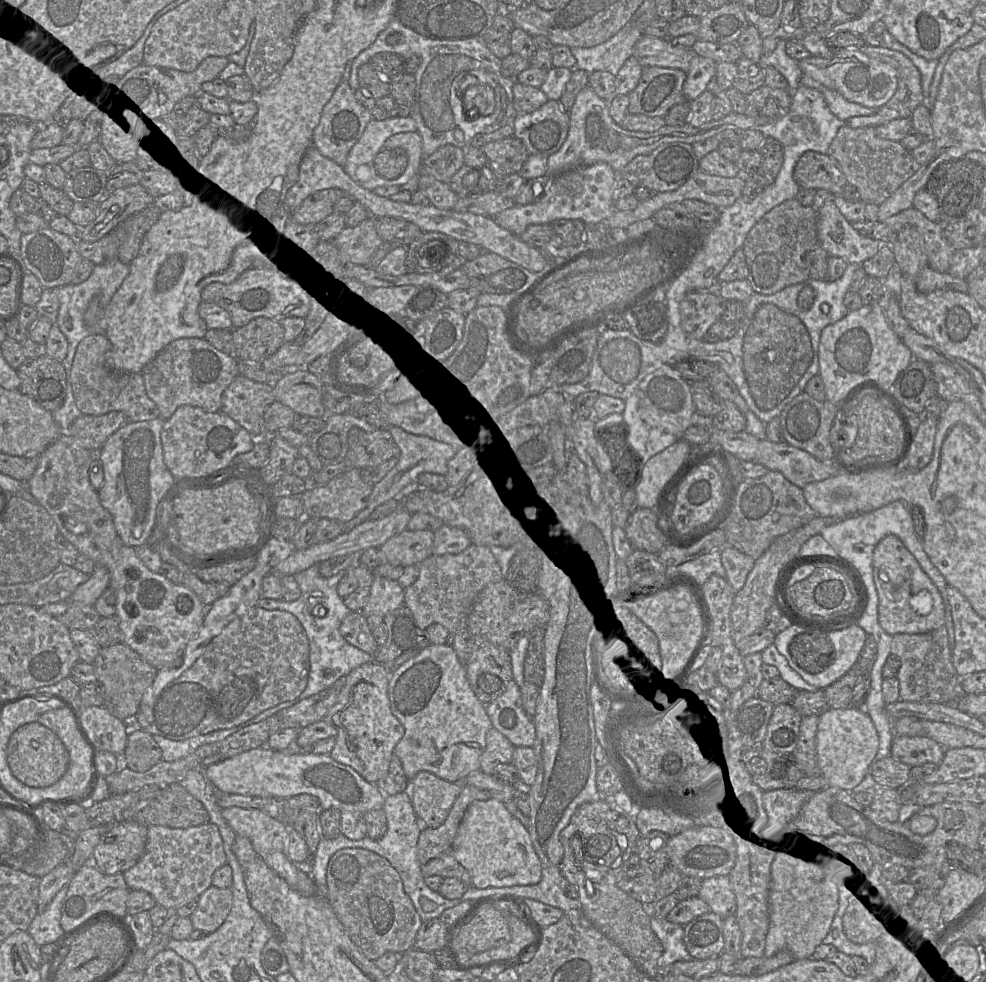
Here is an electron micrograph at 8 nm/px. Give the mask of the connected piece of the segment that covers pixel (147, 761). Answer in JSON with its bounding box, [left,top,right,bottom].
[124,730,162,772]

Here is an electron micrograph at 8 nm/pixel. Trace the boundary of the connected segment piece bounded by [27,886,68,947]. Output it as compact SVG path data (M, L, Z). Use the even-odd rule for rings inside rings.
M68 886L62 887L47 905L43 912L33 918L28 933L39 946L54 943L64 935L61 927L61 909L66 897Z

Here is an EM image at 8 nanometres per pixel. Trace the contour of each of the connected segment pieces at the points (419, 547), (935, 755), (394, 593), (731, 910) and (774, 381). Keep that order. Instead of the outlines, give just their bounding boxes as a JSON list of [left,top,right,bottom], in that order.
[[381,529,434,566],[891,736,945,767],[361,576,405,617],[697,875,736,919],[743,304,812,411]]

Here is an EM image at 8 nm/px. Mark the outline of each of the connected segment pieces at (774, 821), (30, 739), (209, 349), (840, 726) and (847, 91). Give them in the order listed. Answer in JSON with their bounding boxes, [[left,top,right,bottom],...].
[[761,788,817,834],[6,722,69,787],[142,338,239,419],[816,708,879,791],[798,48,897,108]]

